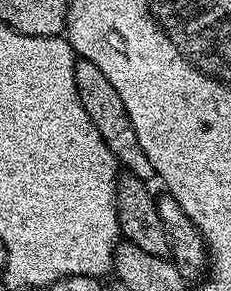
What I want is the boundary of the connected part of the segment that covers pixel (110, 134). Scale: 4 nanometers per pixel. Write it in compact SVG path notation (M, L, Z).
M76 58L75 76L77 77L77 97L81 97L81 105L85 113L89 113L89 121L93 121L97 133L101 133L101 141L109 145L109 153L113 153L116 164L126 174L136 175L138 179L151 181L156 178L153 164L149 162L149 156L145 149L141 149L141 141L137 141L137 133L133 129L133 121L129 121L129 113L125 109L125 104L121 101L117 89L113 89L113 84L105 78L105 73L93 65L93 61Z

